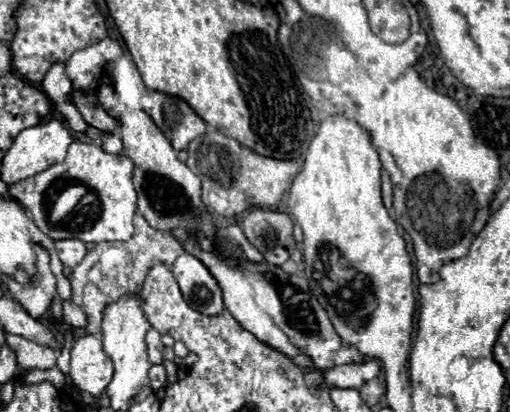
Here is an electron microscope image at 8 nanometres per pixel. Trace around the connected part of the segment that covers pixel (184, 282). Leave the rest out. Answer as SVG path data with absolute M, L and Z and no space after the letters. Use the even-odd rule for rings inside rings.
M182 254L172 264L172 274L190 308L206 316L216 316L224 310L222 290L200 260L190 254Z

